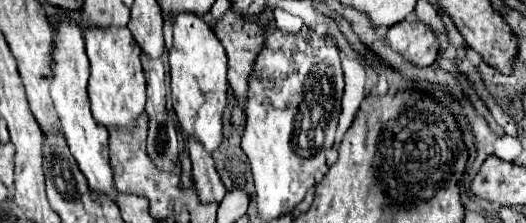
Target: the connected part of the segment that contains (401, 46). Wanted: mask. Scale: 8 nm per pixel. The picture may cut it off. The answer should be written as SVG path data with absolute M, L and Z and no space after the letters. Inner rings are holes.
M405 19L401 23L395 23L393 27L389 27L385 39L389 47L421 67L431 65L439 53L437 33L417 19Z

